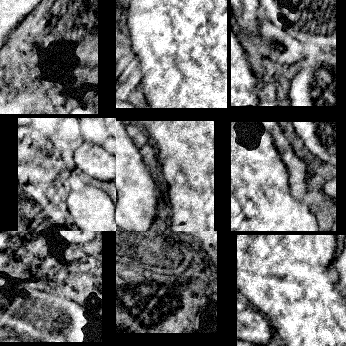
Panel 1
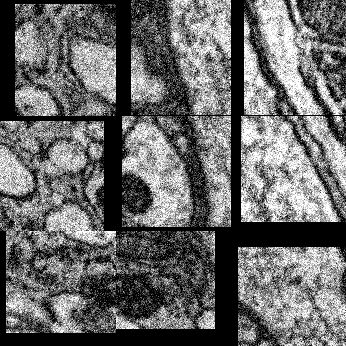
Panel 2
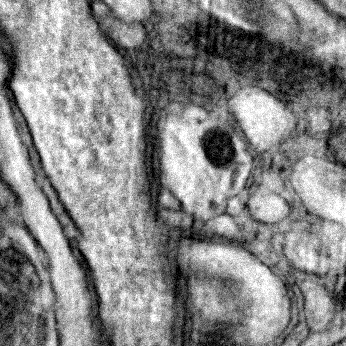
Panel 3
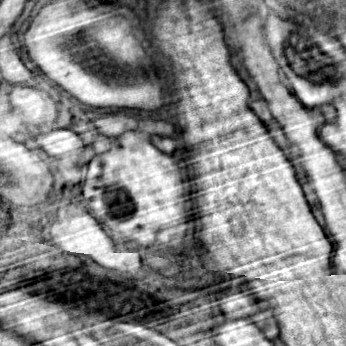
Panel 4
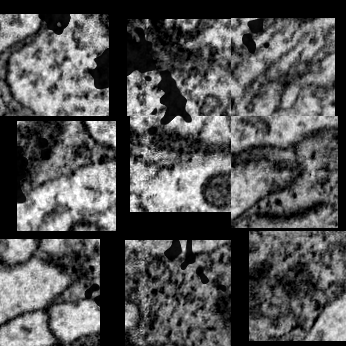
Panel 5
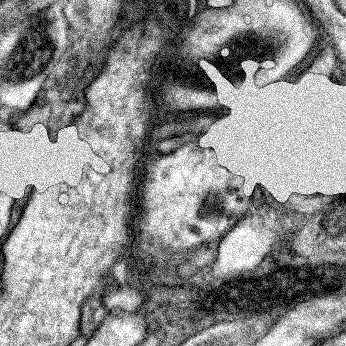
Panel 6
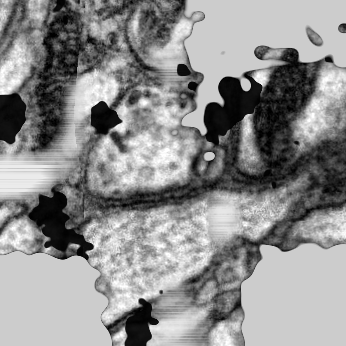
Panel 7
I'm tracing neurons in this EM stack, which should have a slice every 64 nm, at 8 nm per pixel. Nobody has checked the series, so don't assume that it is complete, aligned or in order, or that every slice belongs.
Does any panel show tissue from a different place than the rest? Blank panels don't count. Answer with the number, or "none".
5

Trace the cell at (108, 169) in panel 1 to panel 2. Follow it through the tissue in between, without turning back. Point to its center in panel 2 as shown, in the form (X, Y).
(72, 159)

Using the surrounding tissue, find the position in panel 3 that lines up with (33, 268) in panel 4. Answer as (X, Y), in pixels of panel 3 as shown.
(332, 91)

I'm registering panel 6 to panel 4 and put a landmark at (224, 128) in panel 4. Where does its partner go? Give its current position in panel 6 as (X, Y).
(109, 129)

